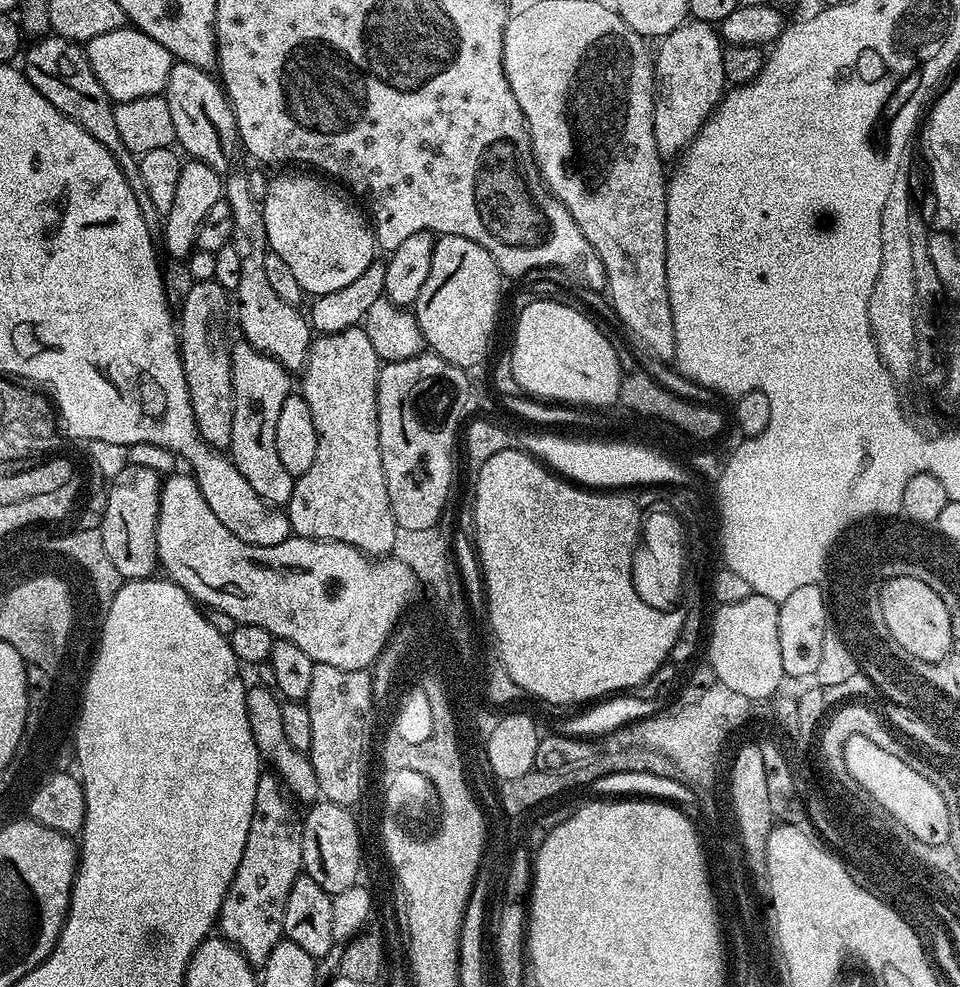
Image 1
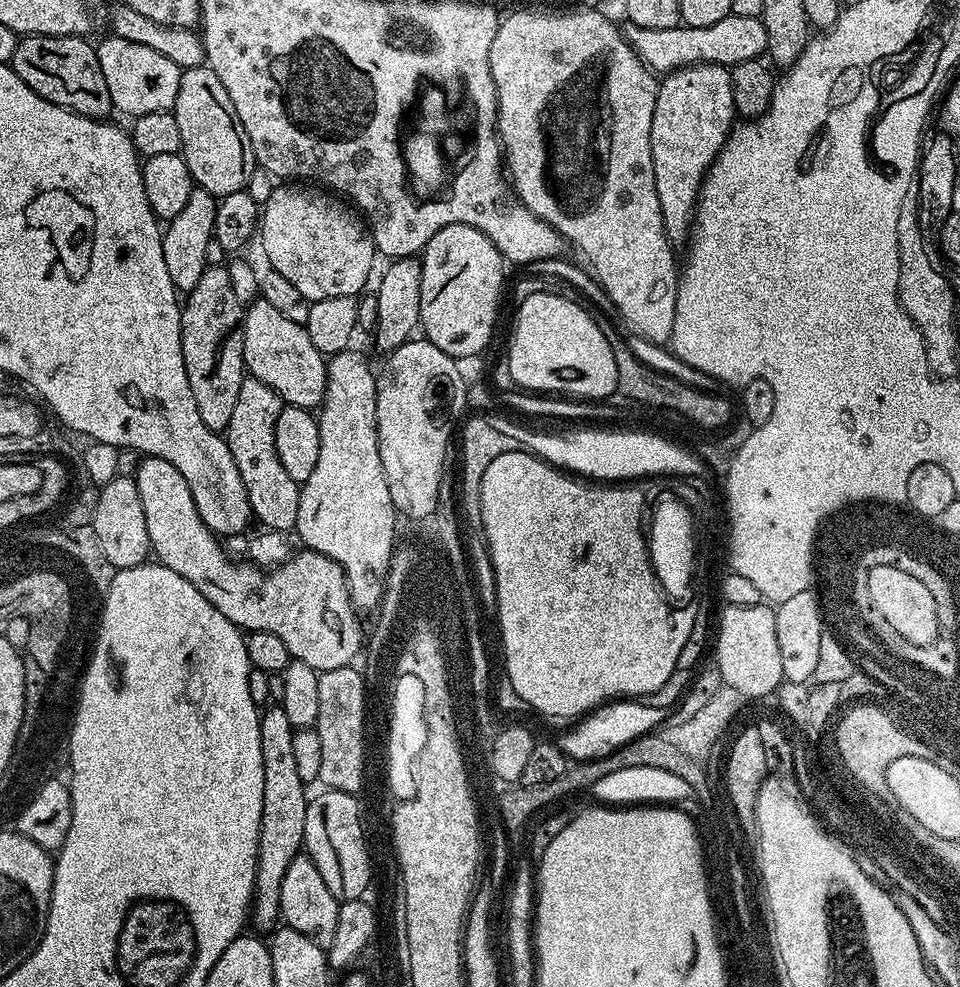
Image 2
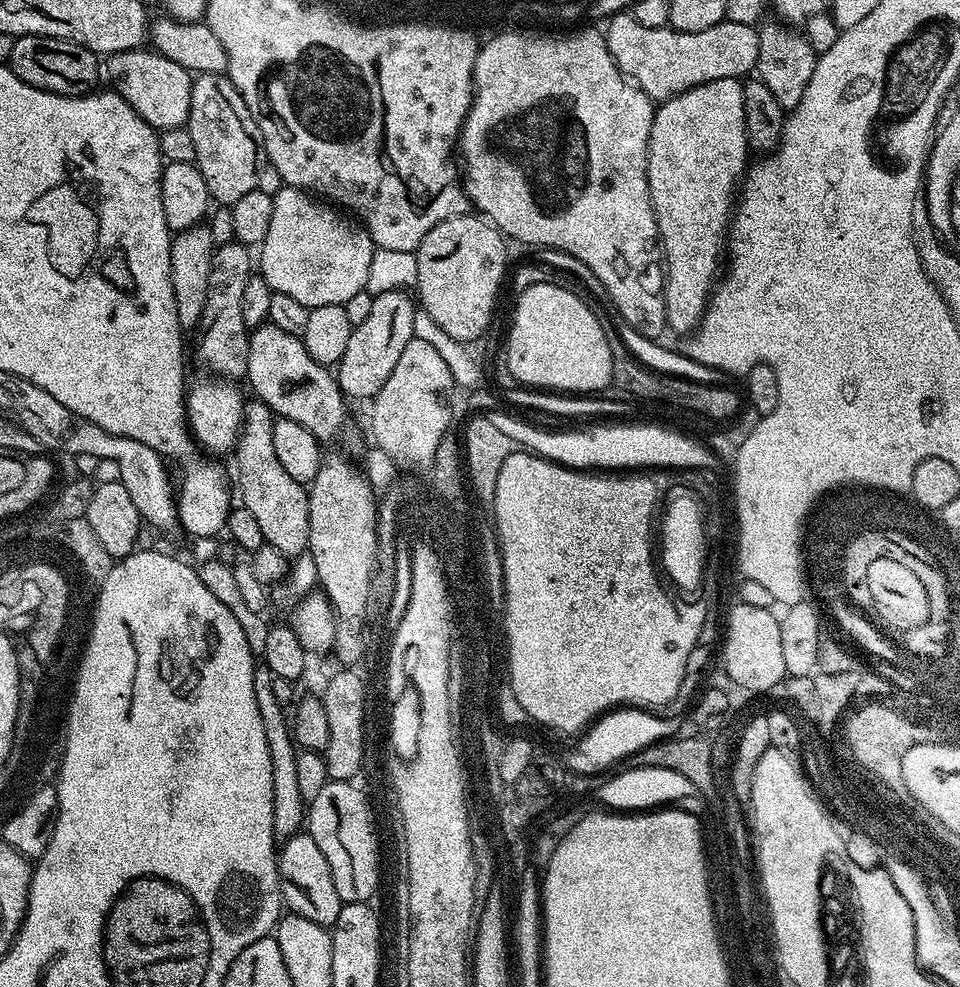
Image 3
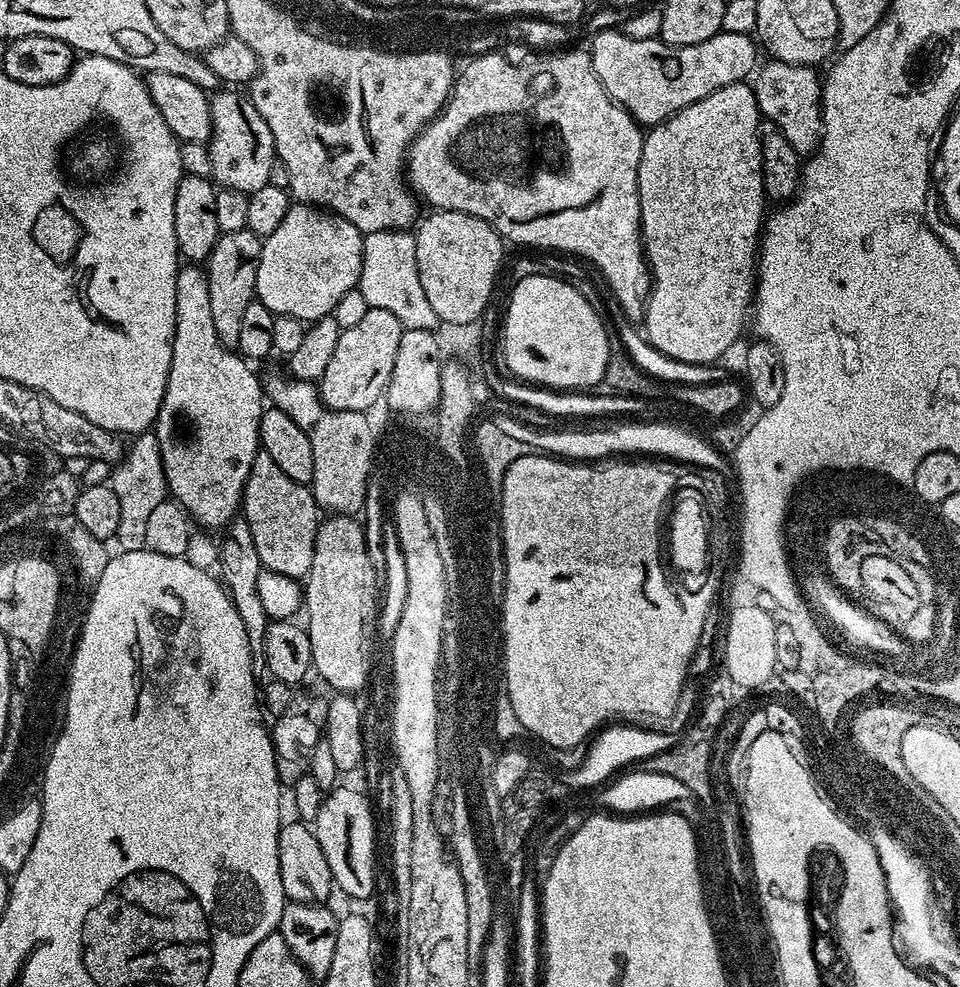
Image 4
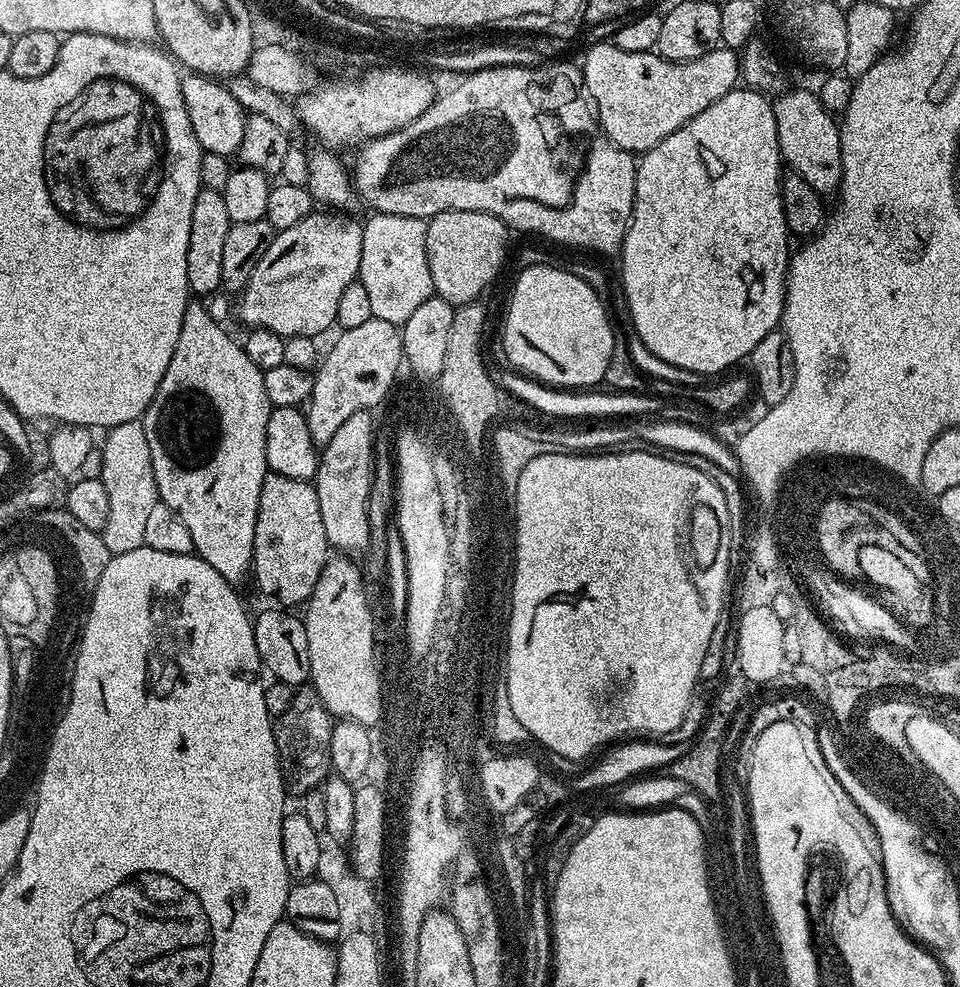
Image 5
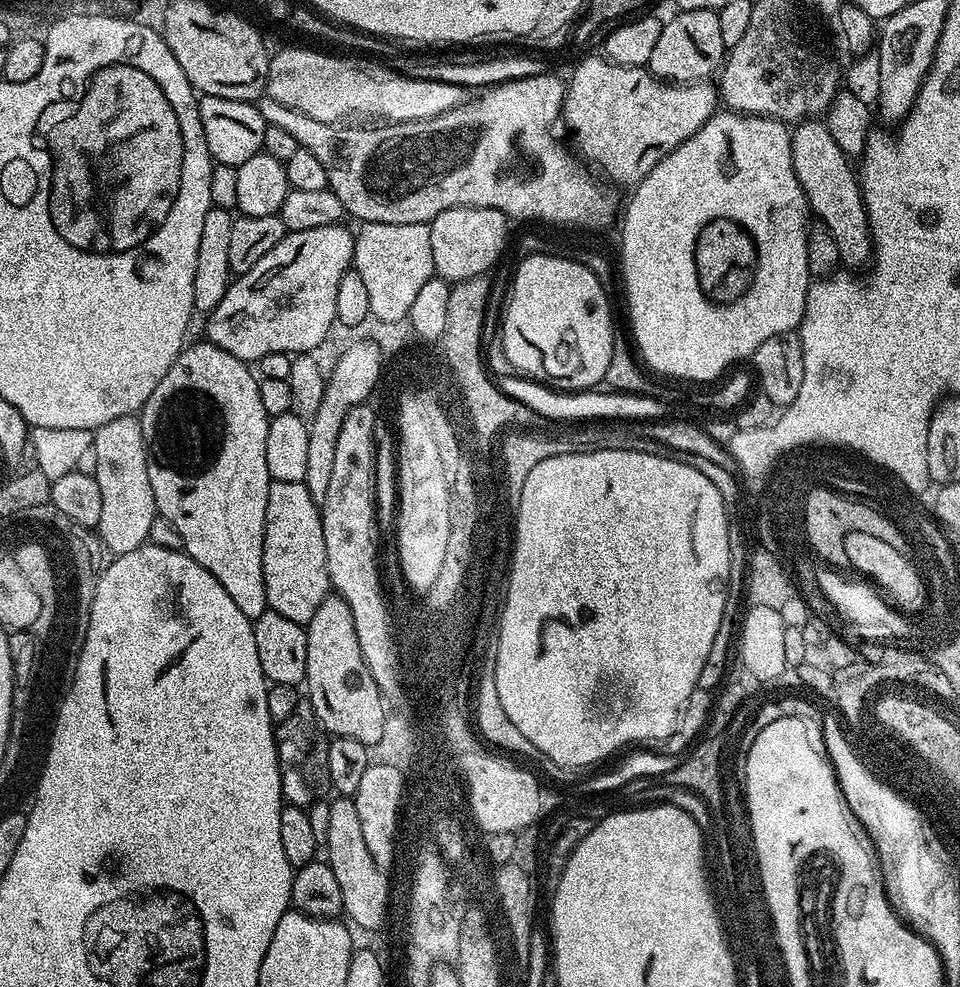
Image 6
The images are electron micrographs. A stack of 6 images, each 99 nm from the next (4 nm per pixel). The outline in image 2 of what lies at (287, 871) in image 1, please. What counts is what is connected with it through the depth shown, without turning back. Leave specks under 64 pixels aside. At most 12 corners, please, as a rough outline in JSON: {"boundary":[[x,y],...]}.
{"boundary":[[265,707],[262,822],[251,923],[280,920],[310,799],[286,710]]}

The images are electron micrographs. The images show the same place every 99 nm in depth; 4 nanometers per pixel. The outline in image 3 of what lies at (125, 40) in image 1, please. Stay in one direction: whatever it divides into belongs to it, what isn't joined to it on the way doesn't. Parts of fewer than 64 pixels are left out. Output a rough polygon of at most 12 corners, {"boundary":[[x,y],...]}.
{"boundary":[[138,47],[111,87],[152,128],[185,127],[193,73]]}

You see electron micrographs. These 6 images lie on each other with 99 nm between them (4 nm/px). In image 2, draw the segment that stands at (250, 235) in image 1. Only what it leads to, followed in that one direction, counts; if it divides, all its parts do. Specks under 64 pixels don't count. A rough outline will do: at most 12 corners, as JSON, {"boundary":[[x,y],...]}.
{"boundary":[[257,298],[244,366],[284,404],[324,402],[328,365],[304,325]]}

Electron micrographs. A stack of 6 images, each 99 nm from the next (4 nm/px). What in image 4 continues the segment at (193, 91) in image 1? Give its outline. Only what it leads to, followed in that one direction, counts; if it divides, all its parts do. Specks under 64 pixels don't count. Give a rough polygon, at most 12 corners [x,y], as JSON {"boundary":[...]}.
{"boundary":[[247,95],[211,97],[211,179],[251,194],[276,147]]}

